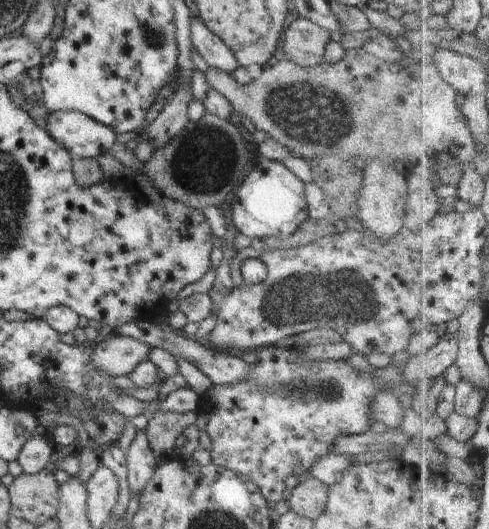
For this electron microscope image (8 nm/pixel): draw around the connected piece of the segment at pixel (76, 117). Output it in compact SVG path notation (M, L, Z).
M52 112L46 125L48 135L73 157L98 159L109 155L116 133L79 112Z

